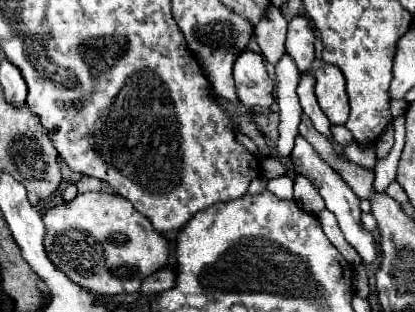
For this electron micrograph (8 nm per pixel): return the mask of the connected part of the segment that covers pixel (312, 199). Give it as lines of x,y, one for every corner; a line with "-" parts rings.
303,175
295,177
295,201
305,207
305,211
317,215
325,205
323,199
319,195
319,191
313,187
313,183
309,183
309,179
305,179

